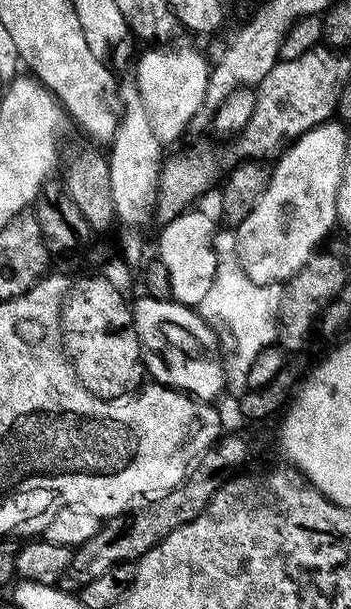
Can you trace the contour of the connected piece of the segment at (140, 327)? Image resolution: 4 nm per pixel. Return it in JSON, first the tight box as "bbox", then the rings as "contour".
{"bbox":[132,298,228,401],"contour":[[[141,298],[132,307],[134,332],[138,334],[143,352],[149,356],[149,374],[151,371],[163,387],[185,391],[200,401],[214,401],[228,387],[222,347],[218,344],[219,332],[195,308],[175,303],[173,298]]]}

